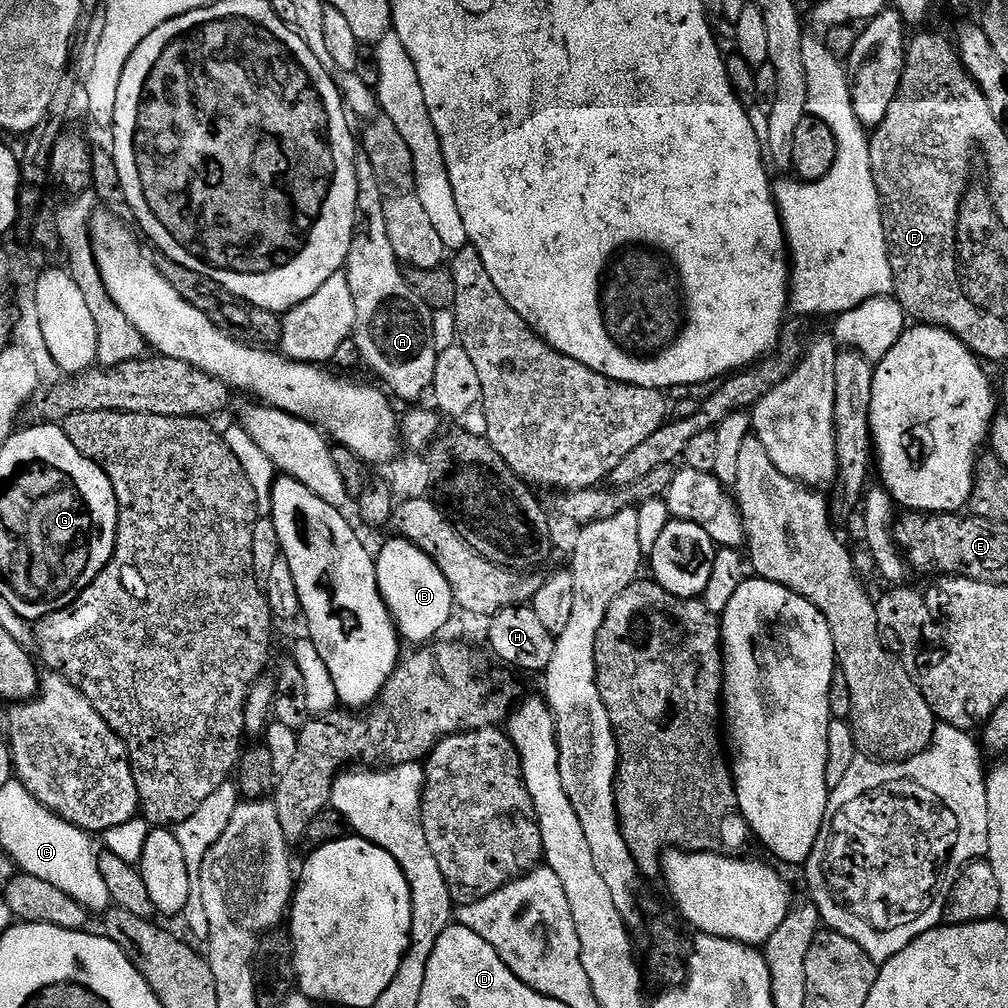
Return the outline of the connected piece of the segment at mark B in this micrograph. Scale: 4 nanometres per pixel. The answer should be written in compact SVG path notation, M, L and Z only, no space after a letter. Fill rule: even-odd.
M391 538L375 553L376 577L382 598L396 624L396 631L412 646L435 641L454 613L454 601L446 574L418 546L408 540Z

